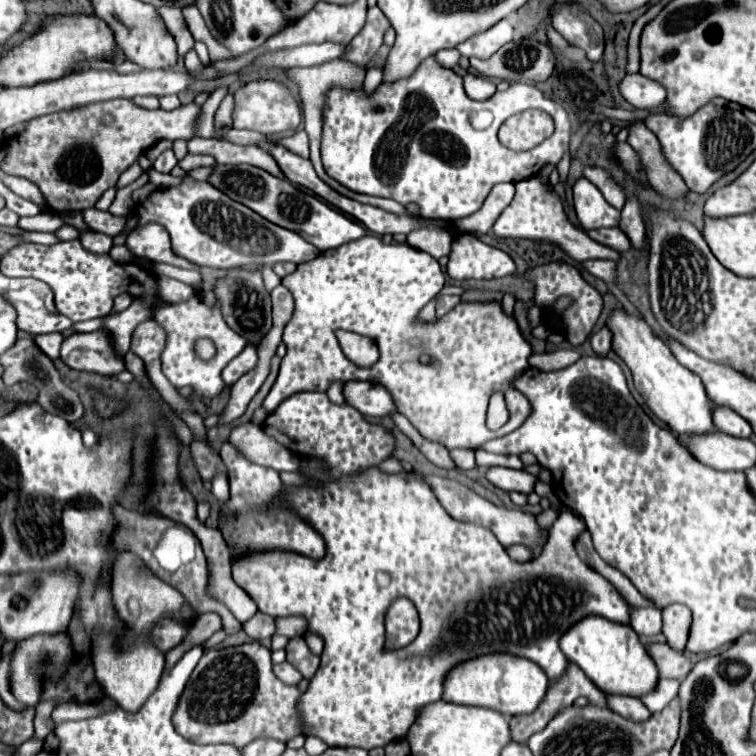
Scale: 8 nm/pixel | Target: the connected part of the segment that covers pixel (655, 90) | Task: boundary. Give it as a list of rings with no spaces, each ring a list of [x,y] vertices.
[[[639,72],[637,74],[627,74],[623,78],[621,94],[625,96],[625,100],[629,104],[633,104],[639,110],[655,108],[667,98],[667,92],[665,92],[663,84],[657,84],[657,80],[645,78]]]

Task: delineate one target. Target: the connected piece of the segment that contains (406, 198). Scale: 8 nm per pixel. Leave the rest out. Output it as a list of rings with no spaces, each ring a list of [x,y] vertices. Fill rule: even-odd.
[[[433,56],[423,60],[417,70],[409,76],[409,78],[401,78],[397,82],[391,82],[391,84],[381,84],[377,86],[371,94],[367,94],[363,90],[363,84],[357,88],[357,90],[345,90],[345,88],[331,88],[327,94],[325,94],[325,110],[323,110],[323,138],[321,138],[321,158],[323,158],[323,166],[325,166],[325,172],[335,178],[337,182],[341,182],[343,186],[347,186],[349,190],[353,192],[359,192],[359,194],[369,194],[369,196],[381,196],[381,198],[393,198],[397,200],[399,204],[407,206],[407,204],[417,204],[419,206],[419,216],[421,218],[427,218],[427,220],[457,220],[457,218],[465,218],[473,212],[477,212],[483,204],[483,200],[487,198],[487,194],[491,192],[491,188],[497,184],[497,182],[519,182],[519,180],[527,180],[529,176],[537,176],[539,170],[545,166],[545,164],[557,164],[565,152],[569,152],[569,140],[571,140],[571,122],[569,122],[569,116],[565,112],[565,108],[549,98],[545,98],[535,86],[531,84],[525,84],[525,82],[519,82],[519,84],[511,84],[509,90],[505,92],[495,92],[491,98],[487,100],[471,100],[465,90],[463,90],[463,78],[459,78],[459,74],[455,74],[453,70],[449,68],[443,68],[439,66]],[[529,108],[537,108],[537,110],[543,110],[547,114],[553,116],[555,120],[555,132],[551,138],[547,138],[545,142],[541,142],[539,146],[535,146],[533,150],[527,150],[527,152],[513,152],[513,150],[507,150],[505,146],[499,144],[497,140],[497,130],[499,126],[513,114],[519,114],[519,112],[525,112]]]

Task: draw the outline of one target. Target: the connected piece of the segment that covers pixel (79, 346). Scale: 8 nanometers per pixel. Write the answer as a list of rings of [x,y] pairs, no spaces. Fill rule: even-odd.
[[[103,330],[89,334],[71,334],[61,344],[61,360],[75,368],[97,374],[119,374],[125,370],[123,360],[113,354],[109,336]]]

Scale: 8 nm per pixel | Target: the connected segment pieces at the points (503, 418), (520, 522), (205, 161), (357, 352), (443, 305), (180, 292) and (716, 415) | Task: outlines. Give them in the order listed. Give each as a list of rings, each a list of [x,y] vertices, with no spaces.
[[[500,392],[494,393],[489,400],[487,410],[487,427],[496,430],[503,426],[509,418],[509,412],[506,408],[504,396]]]
[[[423,476],[423,480],[427,480],[427,484],[435,490],[441,506],[447,510],[447,514],[459,522],[469,522],[469,524],[477,524],[483,528],[489,528],[497,540],[507,548],[513,544],[527,544],[535,550],[541,548],[541,538],[539,538],[539,526],[535,522],[535,516],[523,510],[509,510],[509,508],[501,508],[491,504],[489,500],[477,496],[473,490],[469,490],[467,486],[449,480],[449,478],[441,478],[441,476]]]
[[[187,154],[181,162],[179,162],[179,166],[185,170],[185,172],[189,172],[189,170],[193,170],[193,168],[197,168],[197,166],[213,166],[215,164],[215,158],[213,156],[193,156],[193,154]]]
[[[335,332],[339,338],[339,344],[343,352],[347,352],[347,358],[351,362],[357,362],[359,366],[371,366],[379,358],[379,350],[372,339],[352,332]]]
[[[456,295],[439,296],[436,300],[436,318],[441,318],[443,314],[447,314],[459,300],[461,300],[461,298]]]
[[[159,278],[159,292],[161,292],[161,298],[165,298],[167,302],[181,302],[181,300],[187,300],[187,296],[193,294],[193,288],[183,284],[183,282],[177,282],[177,280],[171,280],[171,278]]]
[[[713,406],[713,422],[721,432],[737,438],[751,438],[753,434],[751,424],[747,424],[745,418],[741,418],[737,412],[733,412],[727,406]]]

